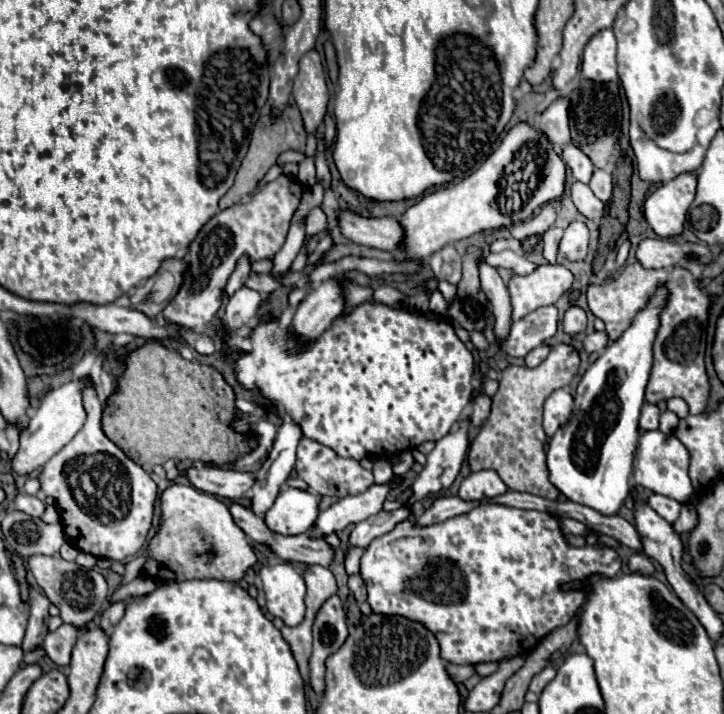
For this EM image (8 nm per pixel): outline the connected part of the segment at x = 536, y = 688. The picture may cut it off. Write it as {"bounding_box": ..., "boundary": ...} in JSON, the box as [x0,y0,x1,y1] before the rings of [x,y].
{"bounding_box":[530,666,556,694],"boundary":[[[546,666],[542,672],[538,672],[538,674],[532,678],[530,690],[532,690],[534,694],[540,694],[540,692],[544,690],[544,686],[546,686],[554,676],[556,676],[556,670],[554,670],[552,666]]]}

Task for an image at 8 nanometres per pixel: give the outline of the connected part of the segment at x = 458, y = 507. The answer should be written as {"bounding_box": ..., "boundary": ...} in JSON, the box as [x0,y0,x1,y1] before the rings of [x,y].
{"bounding_box":[416,496,478,526],"boundary":[[[444,496],[444,498],[438,498],[422,516],[416,518],[416,526],[430,526],[430,524],[438,524],[438,522],[444,522],[452,516],[458,516],[458,514],[466,514],[468,510],[472,510],[478,502],[466,502],[458,496]]]}

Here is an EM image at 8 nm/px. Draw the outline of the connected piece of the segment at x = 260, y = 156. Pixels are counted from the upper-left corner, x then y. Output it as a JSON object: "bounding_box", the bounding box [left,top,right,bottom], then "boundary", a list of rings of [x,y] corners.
{"bounding_box":[220,106,306,208],"boundary":[[[288,106],[288,110],[284,110],[284,114],[280,118],[276,118],[276,122],[272,122],[272,118],[260,118],[260,122],[256,124],[256,130],[252,132],[252,140],[250,140],[250,148],[248,148],[248,154],[238,170],[238,176],[236,176],[236,182],[232,186],[232,190],[228,190],[224,194],[224,198],[220,200],[220,208],[230,208],[234,204],[238,204],[242,198],[250,196],[258,182],[266,176],[266,172],[270,170],[270,166],[276,162],[278,154],[284,152],[284,150],[300,150],[304,152],[306,148],[306,128],[304,128],[304,120],[300,116],[300,112],[292,106]]]}

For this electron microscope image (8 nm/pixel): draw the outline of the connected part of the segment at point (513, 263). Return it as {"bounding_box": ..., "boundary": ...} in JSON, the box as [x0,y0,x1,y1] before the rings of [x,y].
{"bounding_box":[486,250,536,276],"boundary":[[[504,250],[504,252],[497,254],[490,252],[490,254],[486,256],[486,262],[493,267],[510,269],[513,273],[518,274],[518,276],[528,276],[530,272],[536,270],[536,264],[534,264],[534,262],[530,262],[530,260],[526,260],[526,258],[518,256],[518,254],[514,254],[514,252],[510,252],[510,250]]]}

